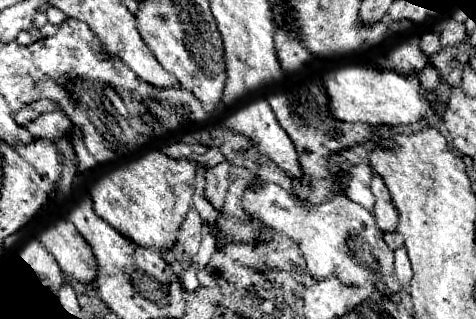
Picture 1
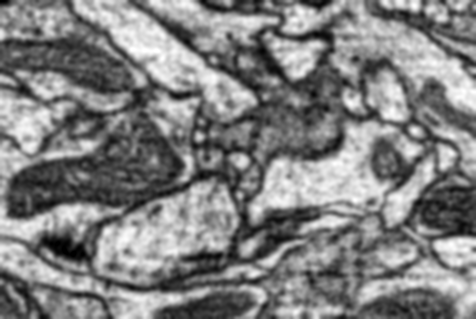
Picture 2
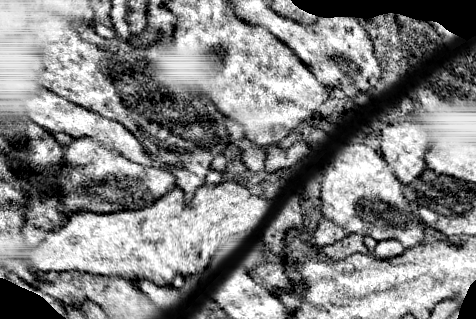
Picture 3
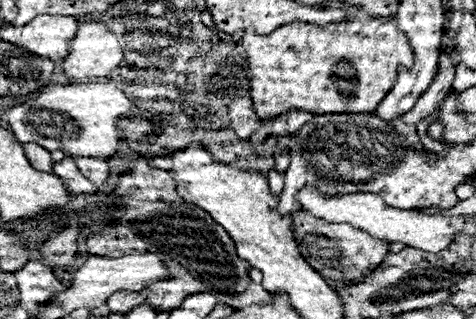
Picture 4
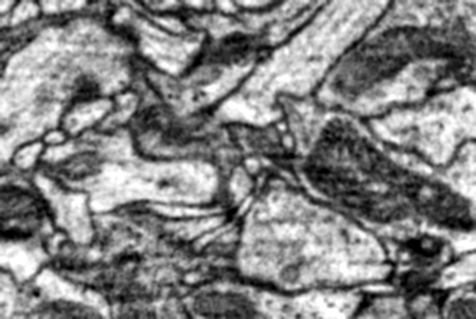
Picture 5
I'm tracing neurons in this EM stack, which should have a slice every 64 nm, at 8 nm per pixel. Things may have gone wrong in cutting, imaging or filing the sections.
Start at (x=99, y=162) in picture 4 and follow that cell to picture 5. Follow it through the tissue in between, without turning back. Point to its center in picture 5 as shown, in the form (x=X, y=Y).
(x=125, y=102)

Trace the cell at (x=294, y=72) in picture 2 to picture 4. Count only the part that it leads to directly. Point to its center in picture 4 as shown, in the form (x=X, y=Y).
(x=98, y=276)

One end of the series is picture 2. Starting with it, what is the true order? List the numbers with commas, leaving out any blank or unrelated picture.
2, 5, 1, 3, 4

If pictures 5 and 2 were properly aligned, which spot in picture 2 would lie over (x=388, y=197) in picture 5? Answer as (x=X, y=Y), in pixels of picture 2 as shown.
(x=97, y=183)

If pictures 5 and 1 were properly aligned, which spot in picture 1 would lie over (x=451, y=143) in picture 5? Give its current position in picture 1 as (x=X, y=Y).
(x=92, y=33)

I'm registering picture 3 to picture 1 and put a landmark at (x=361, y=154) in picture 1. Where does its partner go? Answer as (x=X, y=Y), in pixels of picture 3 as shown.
(x=284, y=257)

